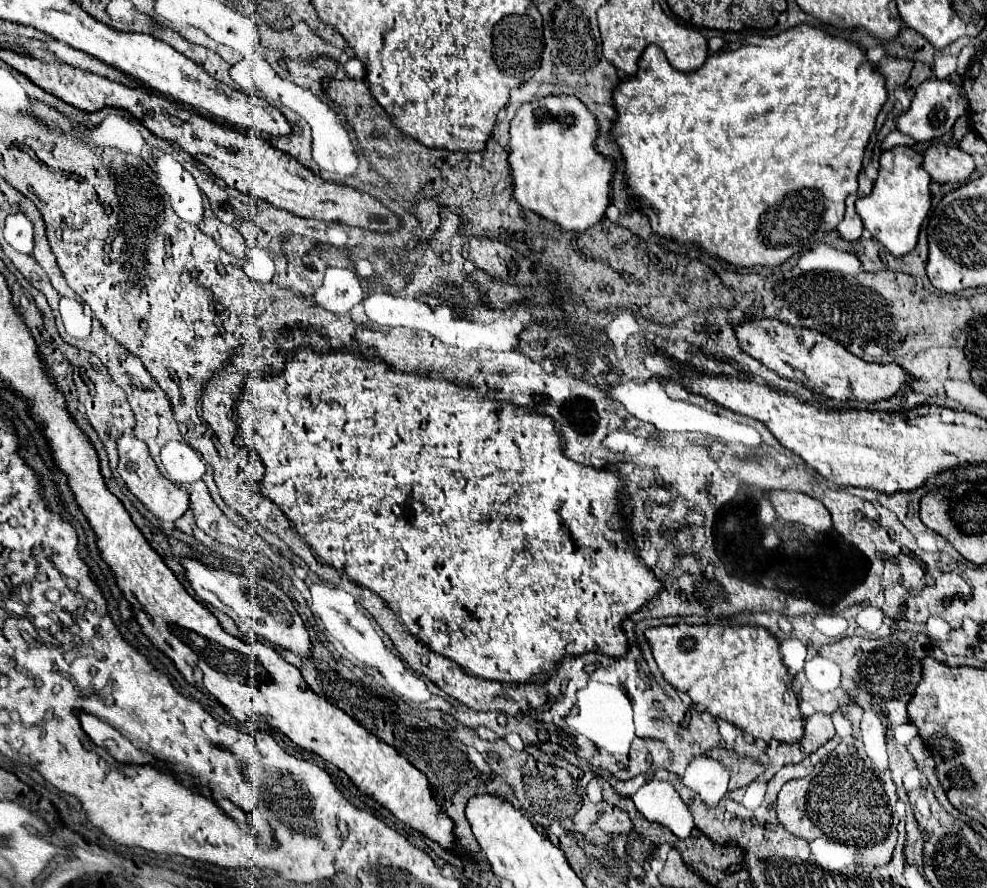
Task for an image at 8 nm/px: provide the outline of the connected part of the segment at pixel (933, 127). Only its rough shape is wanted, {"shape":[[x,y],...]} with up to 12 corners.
{"shape":[[925,79],[897,129],[919,143],[967,113],[961,85]]}

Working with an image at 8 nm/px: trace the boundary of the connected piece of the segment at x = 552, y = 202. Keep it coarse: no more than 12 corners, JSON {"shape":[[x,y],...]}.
{"shape":[[575,95],[519,107],[513,197],[585,231],[609,205],[615,161]]}

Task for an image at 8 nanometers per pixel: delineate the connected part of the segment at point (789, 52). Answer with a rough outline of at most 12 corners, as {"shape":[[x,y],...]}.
{"shape":[[811,25],[657,45],[611,139],[653,231],[777,267],[843,219],[887,101]]}

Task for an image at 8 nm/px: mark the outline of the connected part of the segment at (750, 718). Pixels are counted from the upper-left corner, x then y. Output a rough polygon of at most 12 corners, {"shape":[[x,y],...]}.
{"shape":[[759,625],[645,629],[665,679],[755,739],[803,715]]}

